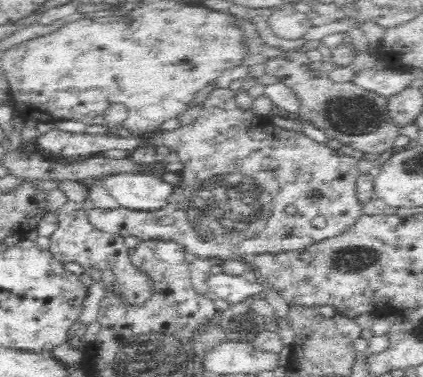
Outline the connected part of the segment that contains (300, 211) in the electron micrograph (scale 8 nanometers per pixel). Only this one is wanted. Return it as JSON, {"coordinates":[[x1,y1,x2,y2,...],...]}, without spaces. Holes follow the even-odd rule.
{"coordinates":[[216,88,211,92,209,98,205,100,202,111,196,121,193,121,187,126,181,126,177,130,171,132,152,133,149,138,141,138,141,142,138,142,138,146,159,146,161,144,171,148,171,150,177,152,178,160,183,164,184,177,179,186,174,186,173,194,169,196,169,205,160,208,153,212,134,211,125,207,119,207,117,209,104,209,104,208,89,208,86,210,86,219,89,224,92,224,96,229,101,229,105,232,117,233,121,236,136,236,139,240,149,239,161,239,169,240,173,239,177,243,181,243,185,247,185,250,195,254,200,258,208,258,212,261,221,262,225,259,233,257,234,259,243,258,247,259,255,253,271,253,277,254,280,252,295,250,303,248,307,245,316,243,317,241,328,239,329,237,337,236,341,234,348,226,355,224,355,221,363,216,363,202,357,197,357,180,359,180,360,172,357,168,358,161,345,155,337,150,331,149,327,145,319,144,314,140,311,140,306,134,299,134,288,131,287,129,281,129,277,127,277,124,273,124,269,115,258,116,253,114,252,111,241,111,236,106,235,91,229,88],[295,205,296,214,288,214,288,207],[317,215,323,215,326,218,326,226,319,229,311,224,312,219]]}

